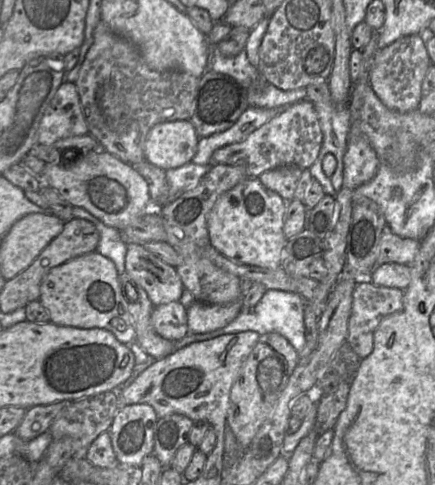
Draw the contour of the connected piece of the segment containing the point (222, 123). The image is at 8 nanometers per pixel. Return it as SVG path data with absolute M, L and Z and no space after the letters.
M211 70L200 78L196 108L189 120L199 138L208 137L230 128L248 107L247 91L236 80Z

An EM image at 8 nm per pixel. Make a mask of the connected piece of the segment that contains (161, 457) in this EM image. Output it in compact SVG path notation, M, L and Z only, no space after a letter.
M169 414L158 419L154 434L154 451L161 465L170 467L177 449L188 442L189 432L194 424L182 414Z

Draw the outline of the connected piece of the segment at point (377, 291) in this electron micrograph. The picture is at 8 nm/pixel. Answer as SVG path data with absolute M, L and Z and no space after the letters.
M372 282L356 284L348 322L347 342L364 359L374 347L374 333L382 319L403 308L404 290L377 286Z

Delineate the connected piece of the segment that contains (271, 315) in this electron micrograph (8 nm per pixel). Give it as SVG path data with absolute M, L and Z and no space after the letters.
M268 289L254 307L242 309L239 315L225 327L203 334L189 332L184 338L174 342L175 350L179 350L193 342L206 341L224 334L250 330L256 331L260 335L270 332L281 334L291 343L294 349L299 352L304 348L306 343L304 323L305 303L306 301L297 293Z

